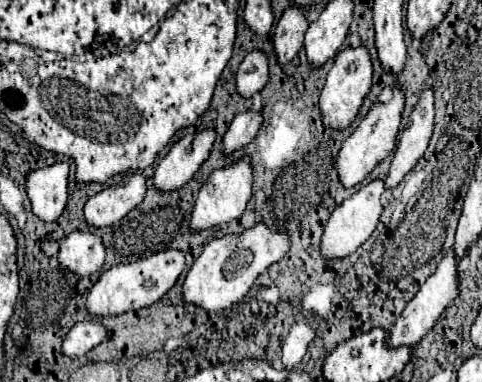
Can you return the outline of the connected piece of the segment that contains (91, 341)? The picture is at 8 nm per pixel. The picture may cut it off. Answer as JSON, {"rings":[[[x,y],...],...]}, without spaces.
{"rings":[[[83,320],[83,322],[77,322],[65,342],[63,342],[63,354],[71,356],[71,358],[77,358],[77,356],[83,356],[87,354],[91,348],[95,348],[103,338],[107,336],[107,328],[103,326],[101,320]]]}

